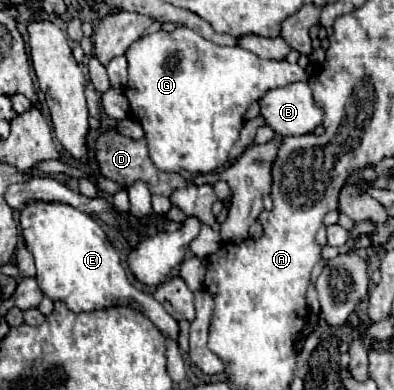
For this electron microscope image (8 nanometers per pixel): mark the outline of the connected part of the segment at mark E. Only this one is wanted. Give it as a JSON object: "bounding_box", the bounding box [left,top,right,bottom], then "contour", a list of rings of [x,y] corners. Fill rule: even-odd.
{"bounding_box":[21,201,177,339],"contour":[[[31,201],[21,211],[21,227],[25,243],[35,257],[37,283],[49,299],[63,301],[73,313],[107,309],[115,305],[133,307],[149,317],[161,333],[177,339],[177,321],[163,309],[159,301],[153,299],[153,295],[137,291],[127,281],[127,273],[119,255],[93,217],[73,209],[71,205]]]}

